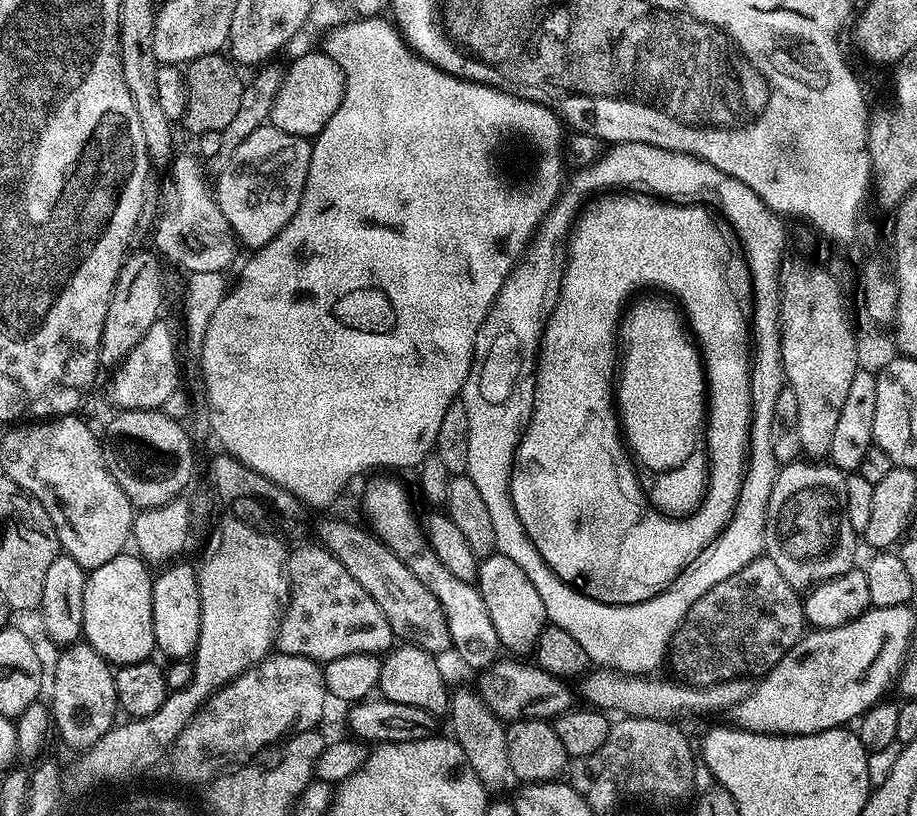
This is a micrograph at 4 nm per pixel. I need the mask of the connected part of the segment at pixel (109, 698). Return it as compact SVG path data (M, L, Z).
M77 642L67 645L64 652L56 660L56 665L50 668L50 688L52 684L52 700L50 699L50 711L58 736L65 740L72 748L87 750L99 742L102 737L111 730L118 720L118 705L116 702L116 677L113 665L98 654L86 642Z

